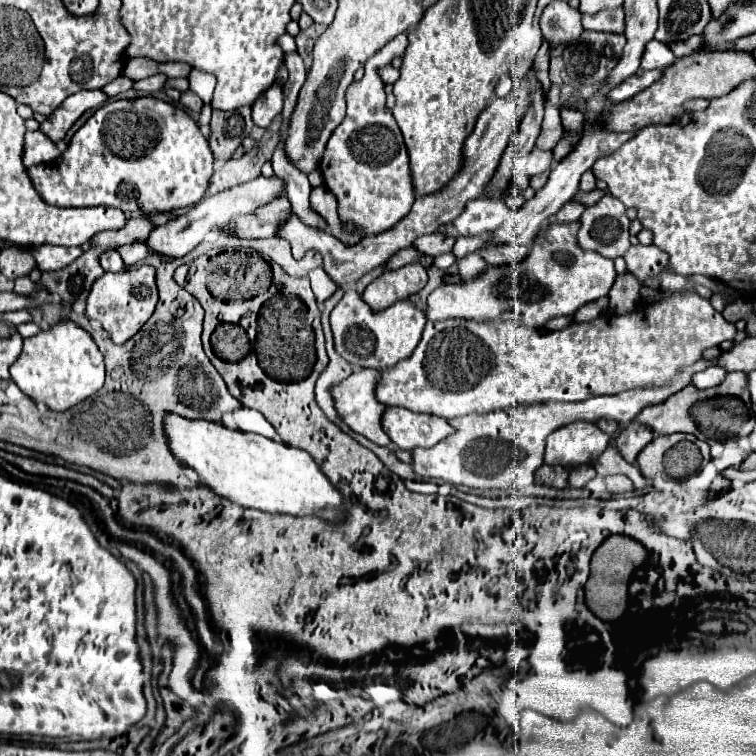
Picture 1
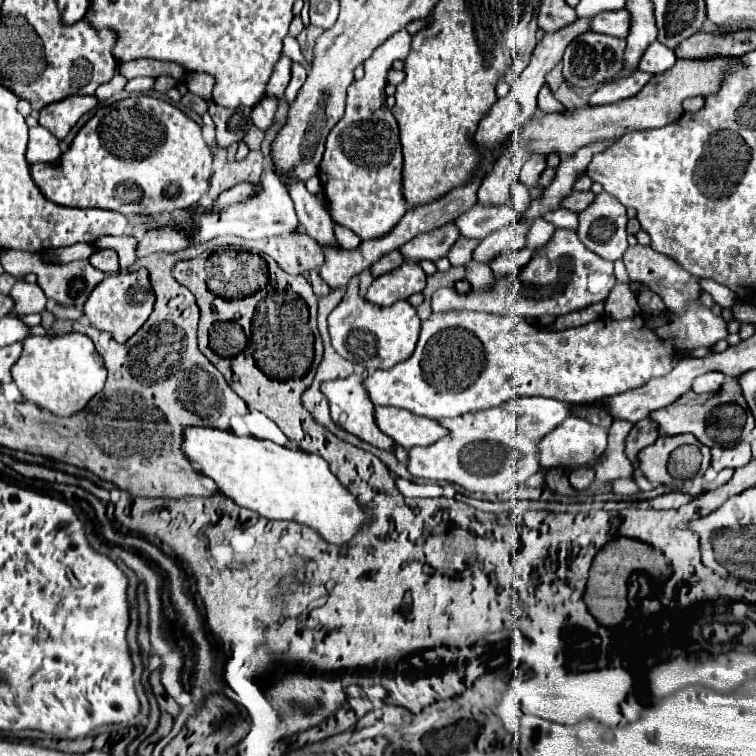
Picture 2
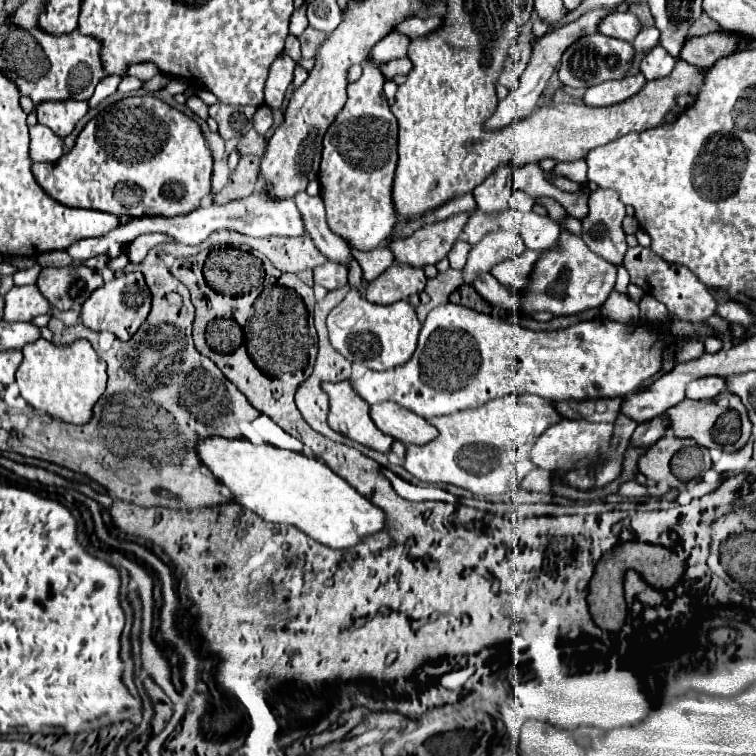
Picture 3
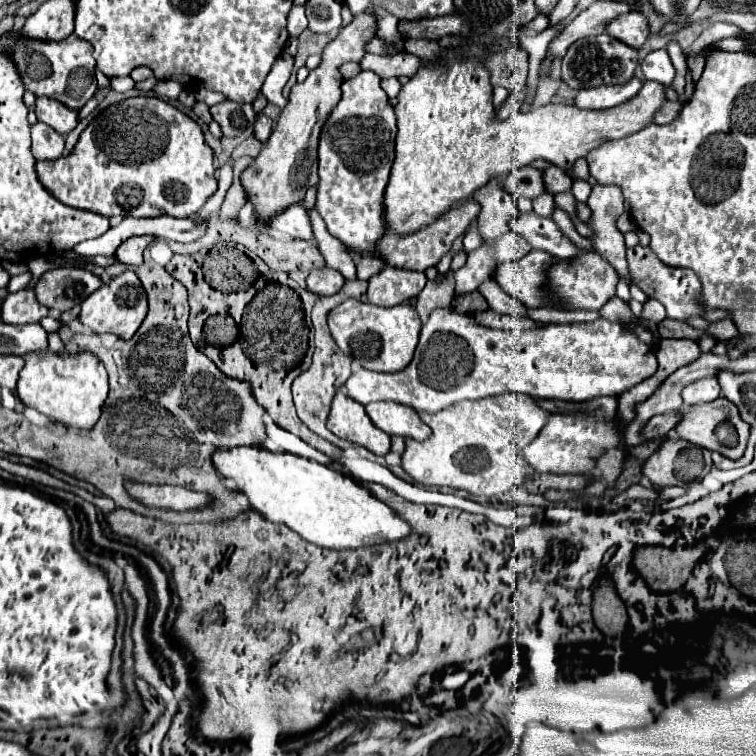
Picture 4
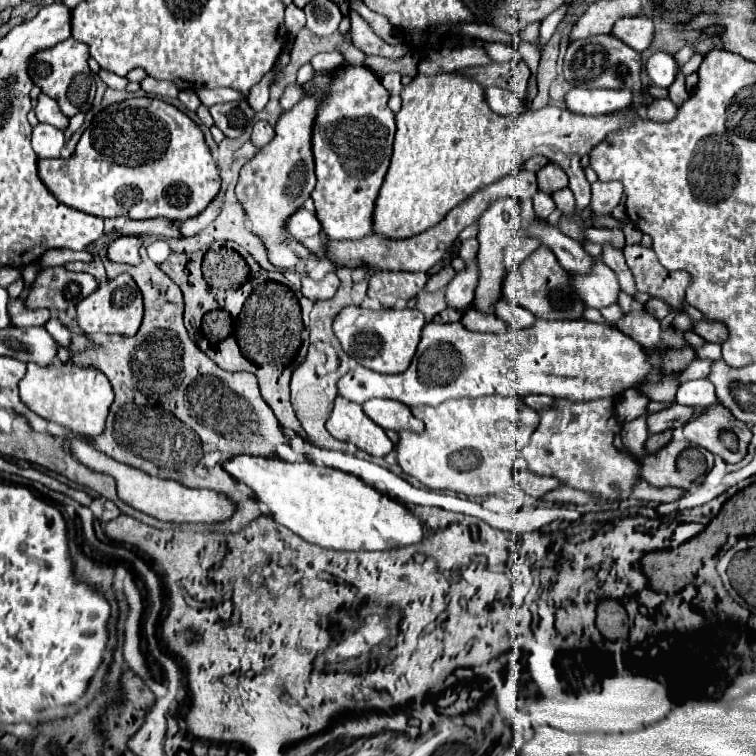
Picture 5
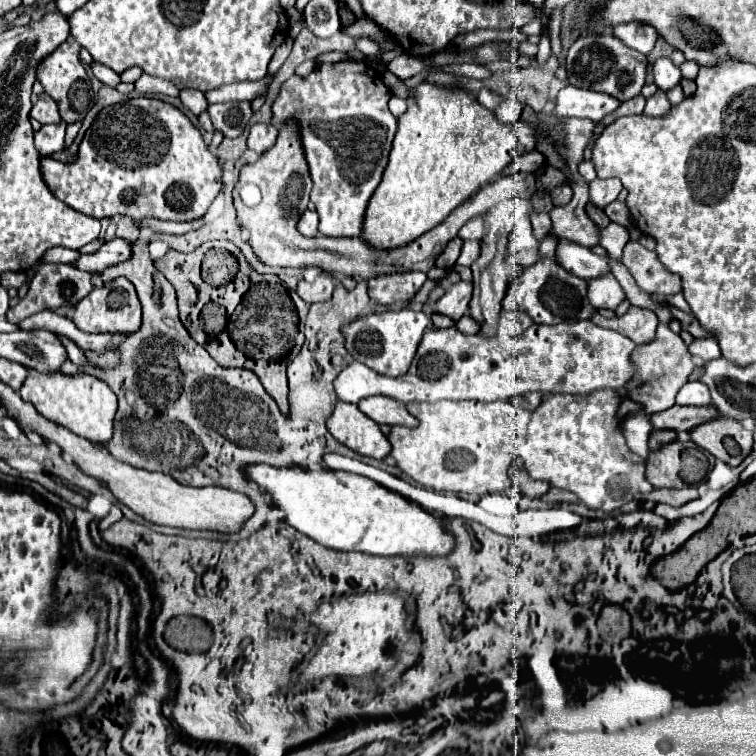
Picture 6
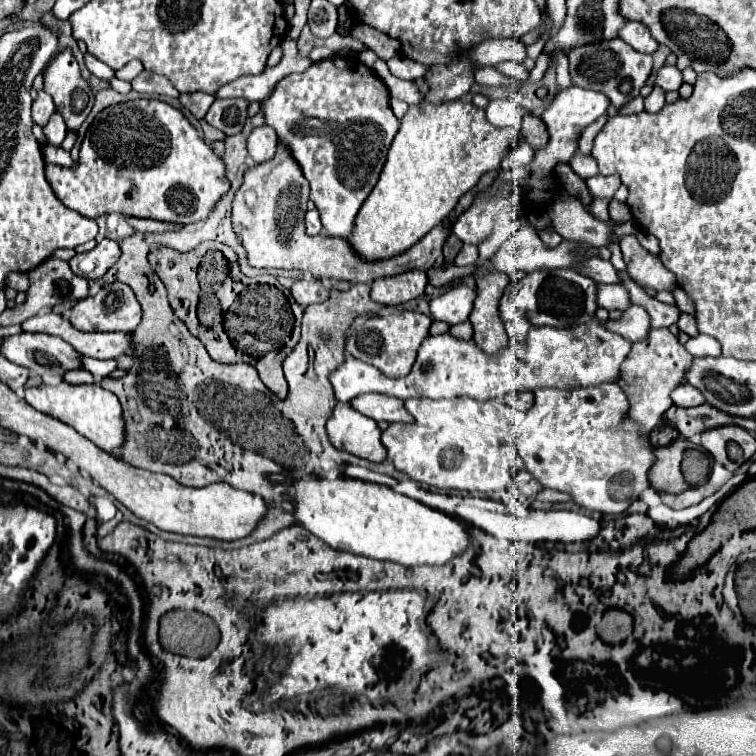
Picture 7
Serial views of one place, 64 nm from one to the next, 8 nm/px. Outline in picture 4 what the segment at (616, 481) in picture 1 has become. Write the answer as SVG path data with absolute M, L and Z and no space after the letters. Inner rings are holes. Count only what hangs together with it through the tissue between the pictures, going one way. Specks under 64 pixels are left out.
M634 484L630 486L626 492L626 498L630 500L656 500L658 498L658 492L652 488L652 486L644 486L644 484Z

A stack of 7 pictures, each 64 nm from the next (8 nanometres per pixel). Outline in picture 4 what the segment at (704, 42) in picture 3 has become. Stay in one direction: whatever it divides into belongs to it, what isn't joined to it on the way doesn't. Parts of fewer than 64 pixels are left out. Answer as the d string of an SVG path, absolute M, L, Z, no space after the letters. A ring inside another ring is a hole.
M706 46L704 50L686 56L686 62L688 62L688 68L690 68L690 74L692 74L694 82L700 78L702 70L704 70L704 62L706 62L706 58L708 58L712 52L714 52L714 48L712 48L712 46Z

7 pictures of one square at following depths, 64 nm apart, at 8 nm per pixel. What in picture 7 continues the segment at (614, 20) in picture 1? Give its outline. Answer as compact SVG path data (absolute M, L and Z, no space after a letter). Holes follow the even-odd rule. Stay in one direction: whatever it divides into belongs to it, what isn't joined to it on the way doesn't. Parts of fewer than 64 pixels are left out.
M626 22L624 28L618 32L618 36L634 50L644 54L652 54L658 48L658 42L652 38L650 30L646 30L646 26L642 26L640 22Z

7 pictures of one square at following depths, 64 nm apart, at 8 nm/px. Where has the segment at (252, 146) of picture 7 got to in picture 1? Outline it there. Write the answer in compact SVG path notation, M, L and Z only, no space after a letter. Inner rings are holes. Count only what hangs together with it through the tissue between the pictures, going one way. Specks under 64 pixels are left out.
M272 84L252 104L252 120L254 120L254 124L258 124L262 128L268 128L270 122L274 120L274 116L278 116L282 112L282 104L284 104L284 90L282 90L280 84Z

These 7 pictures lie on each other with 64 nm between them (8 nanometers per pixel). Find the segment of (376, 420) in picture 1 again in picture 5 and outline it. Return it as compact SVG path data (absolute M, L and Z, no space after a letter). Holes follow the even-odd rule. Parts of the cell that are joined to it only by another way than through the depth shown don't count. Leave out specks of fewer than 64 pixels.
M336 396L334 410L326 422L326 430L334 438L356 444L360 450L372 456L386 456L394 450L386 432L364 414L362 406L342 396Z

